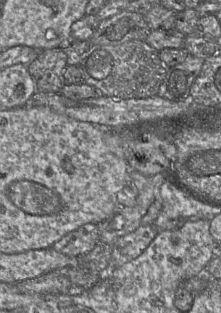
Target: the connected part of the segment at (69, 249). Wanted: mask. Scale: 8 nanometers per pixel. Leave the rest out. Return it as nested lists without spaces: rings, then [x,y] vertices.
[[[87,223],[69,232],[52,246],[56,251],[74,259],[90,252],[99,242],[99,227],[96,223]]]

